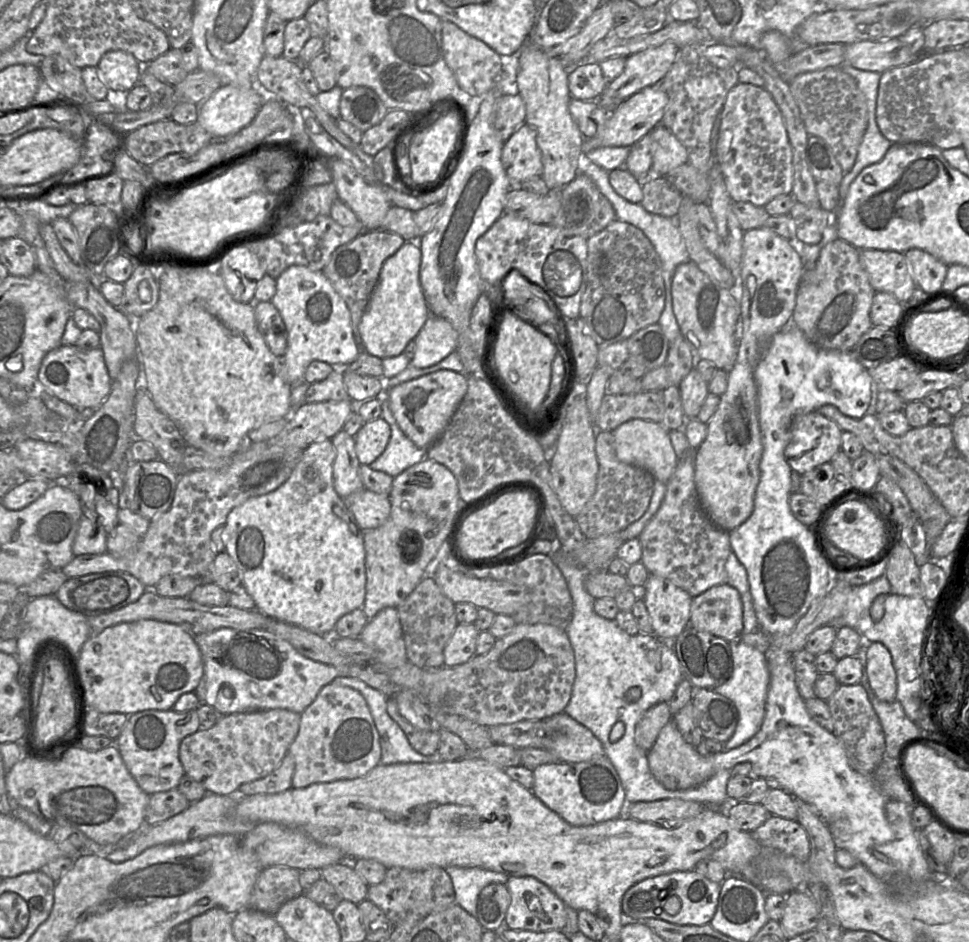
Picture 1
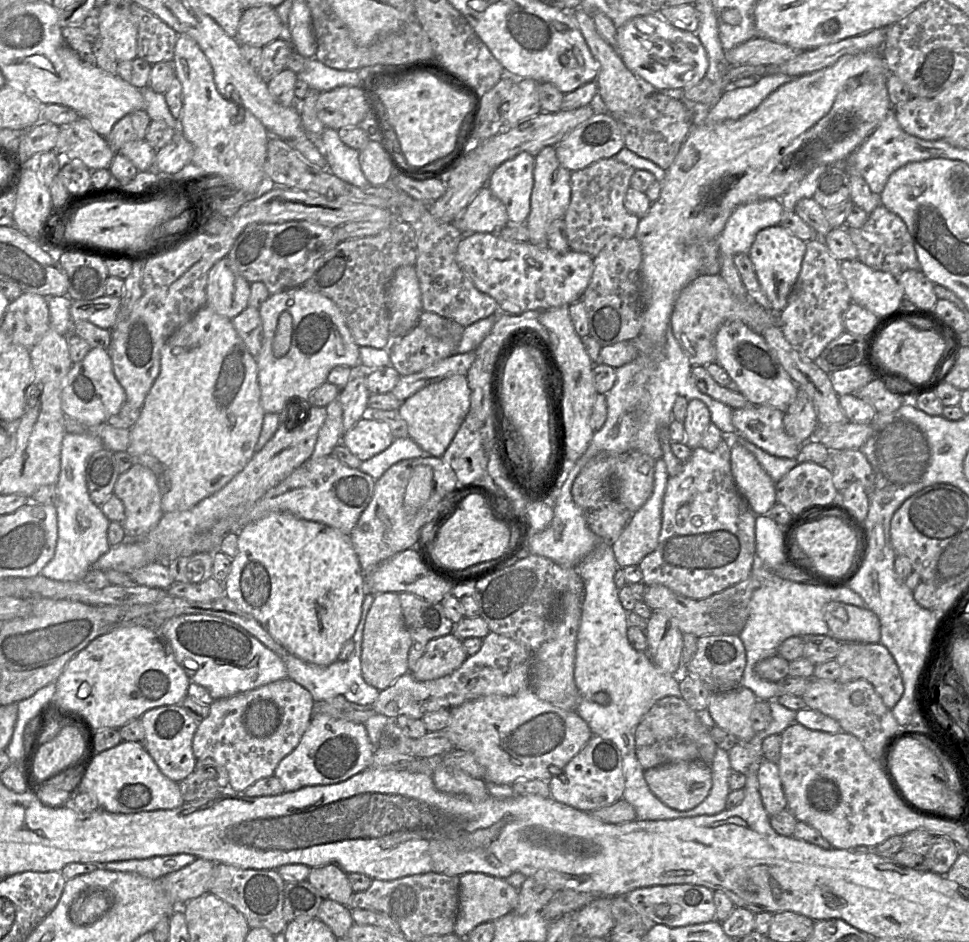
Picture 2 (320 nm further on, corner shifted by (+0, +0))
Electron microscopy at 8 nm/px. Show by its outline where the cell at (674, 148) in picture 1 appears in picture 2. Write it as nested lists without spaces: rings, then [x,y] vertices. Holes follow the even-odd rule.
[[[578,8],[577,10],[572,11],[572,16],[577,23],[591,54],[599,63],[599,73],[596,79],[598,92],[591,103],[596,111],[630,112],[635,110],[643,102],[646,93],[661,91],[642,82],[627,69],[616,49],[614,49],[598,32],[591,13],[586,13],[584,10]]]

